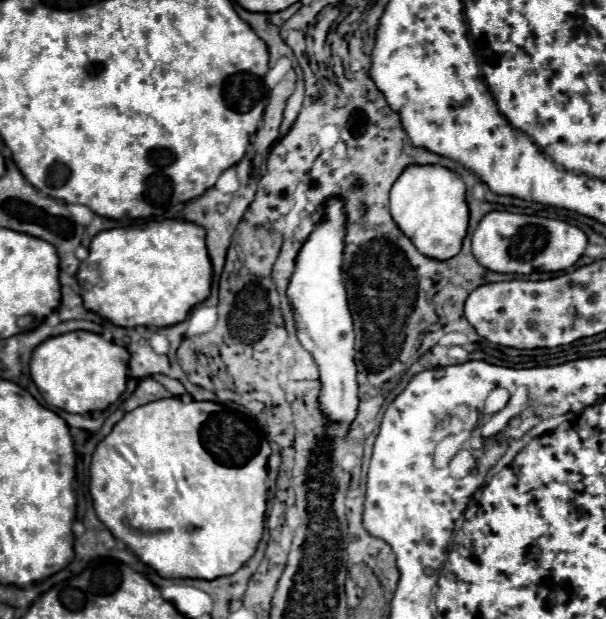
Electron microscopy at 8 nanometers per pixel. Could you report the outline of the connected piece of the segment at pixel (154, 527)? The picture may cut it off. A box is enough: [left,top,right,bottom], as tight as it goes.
[89,397,271,581]

